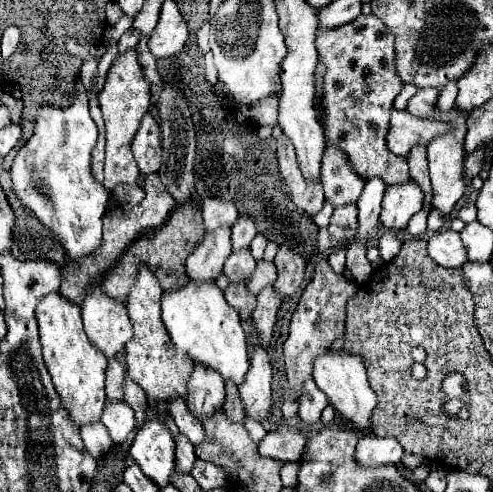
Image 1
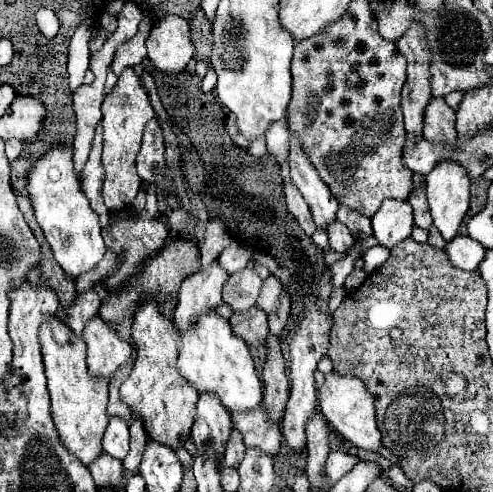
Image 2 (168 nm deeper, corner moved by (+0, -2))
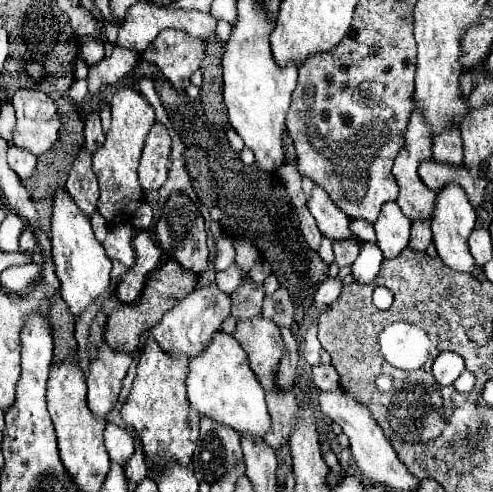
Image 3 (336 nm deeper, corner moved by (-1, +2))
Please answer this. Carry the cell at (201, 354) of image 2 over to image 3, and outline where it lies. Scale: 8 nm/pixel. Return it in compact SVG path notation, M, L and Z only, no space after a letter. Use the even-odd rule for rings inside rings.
M224 332L214 334L206 352L190 360L186 386L190 406L200 418L210 418L218 424L230 426L240 436L250 434L264 438L270 430L270 414L266 408L264 390L262 386L258 386L258 380L254 378L254 372L246 362L246 352L232 336Z

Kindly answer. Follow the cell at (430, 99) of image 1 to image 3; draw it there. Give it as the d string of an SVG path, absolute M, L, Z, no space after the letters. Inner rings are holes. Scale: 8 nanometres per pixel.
M450 126L450 130L446 130L444 134L440 134L438 138L434 138L434 160L442 162L442 164L450 164L450 166L462 166L462 138L460 138L460 130L458 126Z

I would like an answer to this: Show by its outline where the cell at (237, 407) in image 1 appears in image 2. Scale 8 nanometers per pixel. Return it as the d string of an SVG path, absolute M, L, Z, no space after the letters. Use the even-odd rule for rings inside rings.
M231 428L231 436L225 444L225 466L233 466L237 468L241 464L241 454L245 452L245 444L243 444L243 438L241 438L241 432L237 428Z

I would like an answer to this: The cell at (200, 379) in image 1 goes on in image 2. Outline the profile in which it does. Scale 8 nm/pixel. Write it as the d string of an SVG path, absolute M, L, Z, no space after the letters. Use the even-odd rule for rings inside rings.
M213 392L199 394L197 414L195 414L195 422L193 422L193 428L191 428L191 438L197 444L197 448L205 456L209 456L211 460L221 462L221 454L225 452L225 442L229 438L229 432L231 432L231 414L225 410L225 406L217 398L217 394L213 394Z

